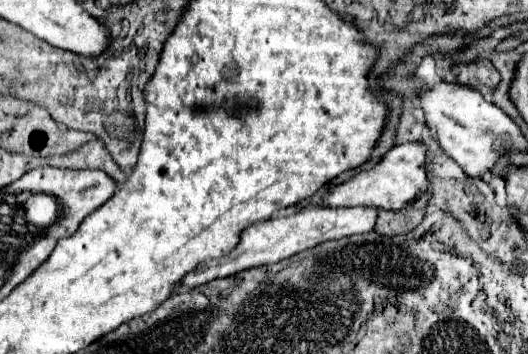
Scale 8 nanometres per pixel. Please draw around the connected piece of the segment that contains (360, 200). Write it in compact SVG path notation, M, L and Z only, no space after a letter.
M414 142L414 144L394 146L374 168L362 170L354 178L330 188L322 198L322 206L330 206L330 208L372 206L372 208L384 208L384 210L400 210L426 192L428 182L426 182L424 164L426 164L424 144Z

